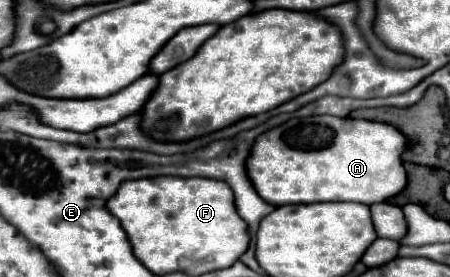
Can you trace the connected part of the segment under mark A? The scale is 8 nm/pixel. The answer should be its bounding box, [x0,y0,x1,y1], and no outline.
[246,115,406,207]

